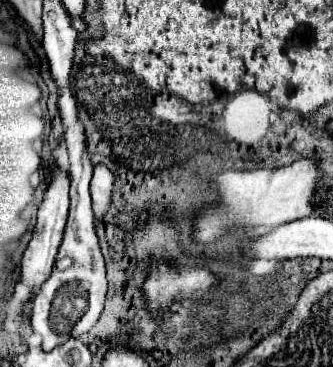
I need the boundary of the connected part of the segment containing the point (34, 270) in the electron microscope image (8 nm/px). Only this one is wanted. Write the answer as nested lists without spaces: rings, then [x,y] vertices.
[[[59,166],[53,172],[53,182],[49,184],[43,204],[39,208],[39,218],[37,218],[37,226],[33,232],[33,238],[29,242],[29,248],[25,250],[23,262],[21,262],[21,274],[23,280],[29,284],[29,288],[33,292],[37,292],[45,278],[49,278],[49,272],[53,268],[53,258],[57,256],[57,250],[61,246],[61,238],[63,238],[63,230],[65,230],[65,222],[67,222],[67,210],[69,210],[69,176],[67,172],[63,172]]]

